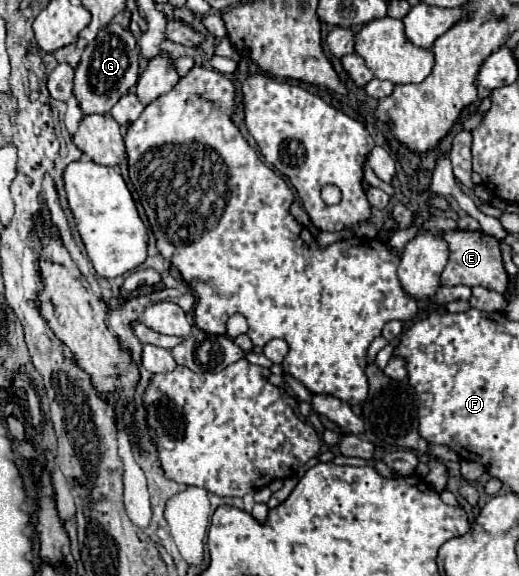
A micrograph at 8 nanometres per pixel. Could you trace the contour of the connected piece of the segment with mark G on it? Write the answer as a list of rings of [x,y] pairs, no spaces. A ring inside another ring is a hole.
[[[109,23],[85,47],[81,61],[75,69],[73,95],[77,97],[83,115],[95,115],[95,113],[109,115],[115,101],[119,101],[123,93],[129,93],[135,87],[137,77],[139,77],[139,49],[135,37],[121,25]]]

